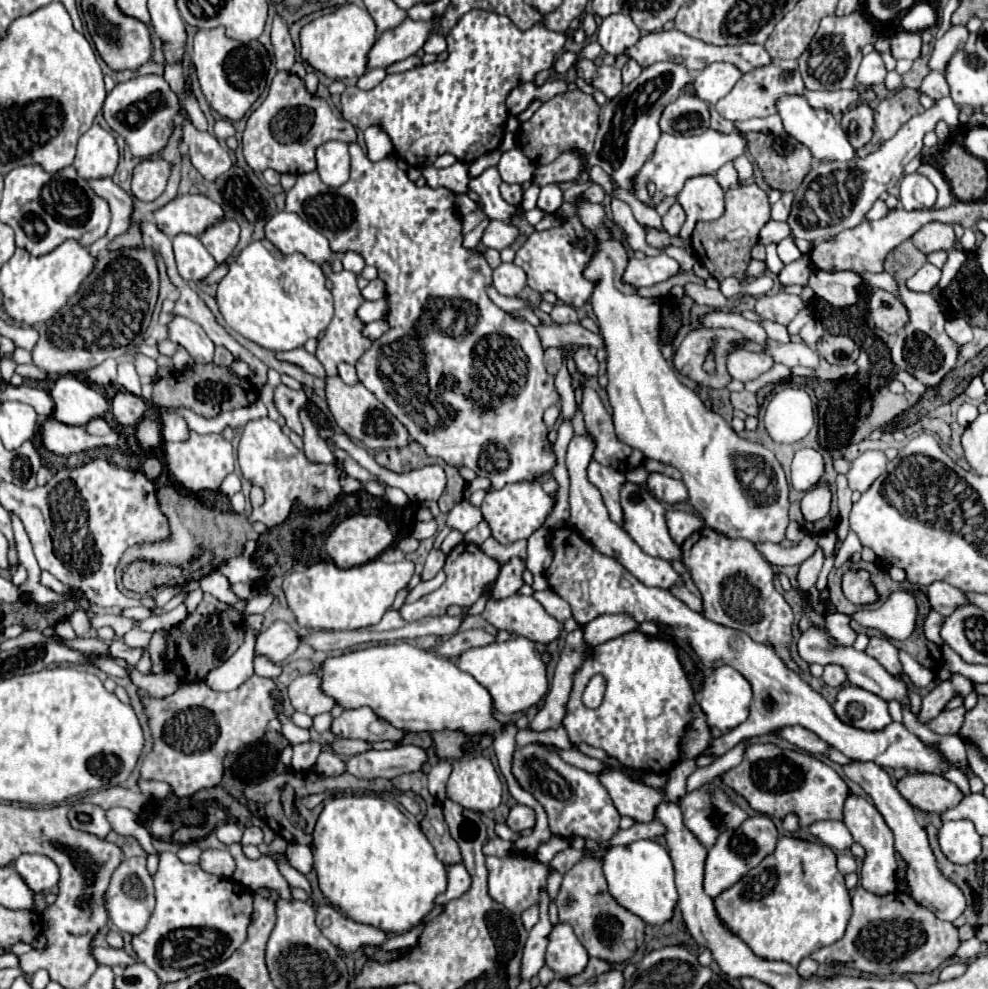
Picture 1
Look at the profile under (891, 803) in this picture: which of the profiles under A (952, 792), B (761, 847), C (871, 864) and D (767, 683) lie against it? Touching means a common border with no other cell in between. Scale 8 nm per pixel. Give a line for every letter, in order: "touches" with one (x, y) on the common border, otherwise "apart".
A: touches (902, 795)
B: apart
C: touches (887, 827)
D: touches (873, 763)

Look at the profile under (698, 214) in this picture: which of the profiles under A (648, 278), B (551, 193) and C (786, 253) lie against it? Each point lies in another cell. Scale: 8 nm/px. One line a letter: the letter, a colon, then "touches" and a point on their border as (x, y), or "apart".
A: apart
B: apart
C: apart

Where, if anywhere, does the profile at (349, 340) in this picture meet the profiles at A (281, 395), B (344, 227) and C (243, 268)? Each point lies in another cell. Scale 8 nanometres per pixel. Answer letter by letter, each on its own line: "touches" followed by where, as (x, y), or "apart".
A: apart
B: touches (363, 352)
C: touches (333, 311)

